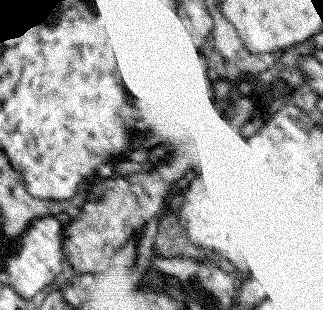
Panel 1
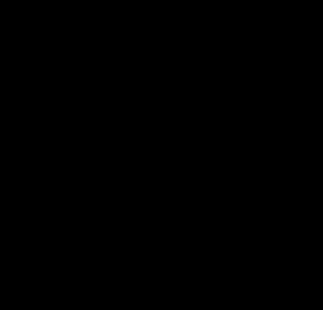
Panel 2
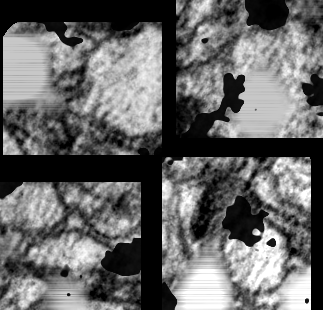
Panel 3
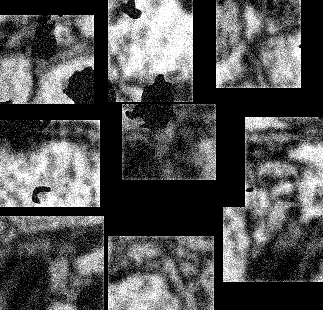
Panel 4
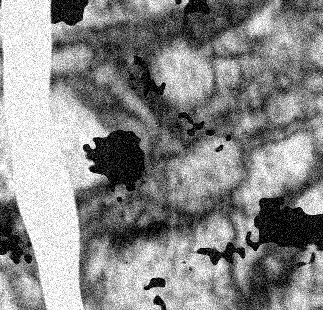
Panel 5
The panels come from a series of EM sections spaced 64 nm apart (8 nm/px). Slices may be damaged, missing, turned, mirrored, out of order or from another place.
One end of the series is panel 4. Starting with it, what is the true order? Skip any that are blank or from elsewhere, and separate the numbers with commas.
4, 5, 1, 3

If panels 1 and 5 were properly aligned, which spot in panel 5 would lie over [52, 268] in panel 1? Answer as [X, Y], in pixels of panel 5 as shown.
[259, 152]

